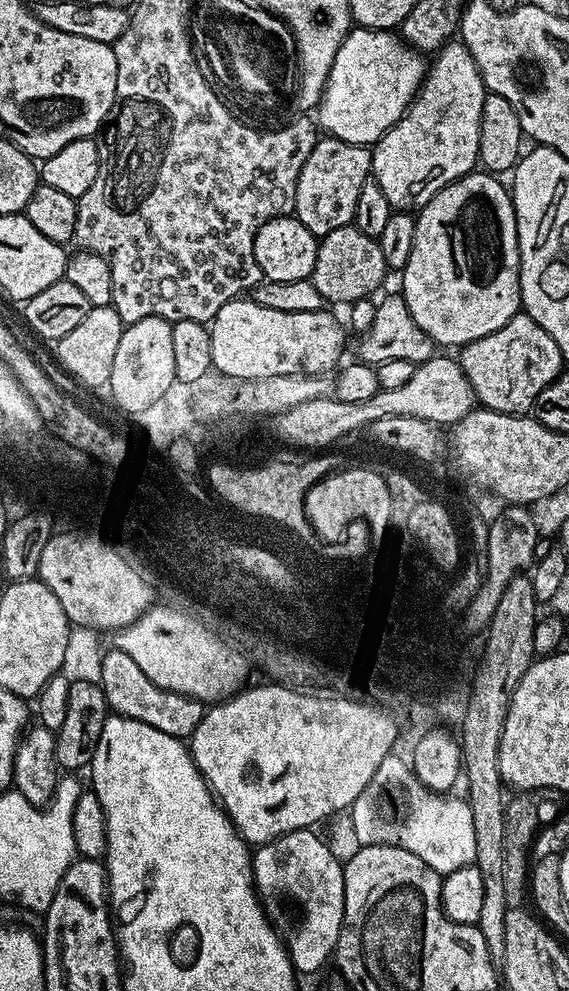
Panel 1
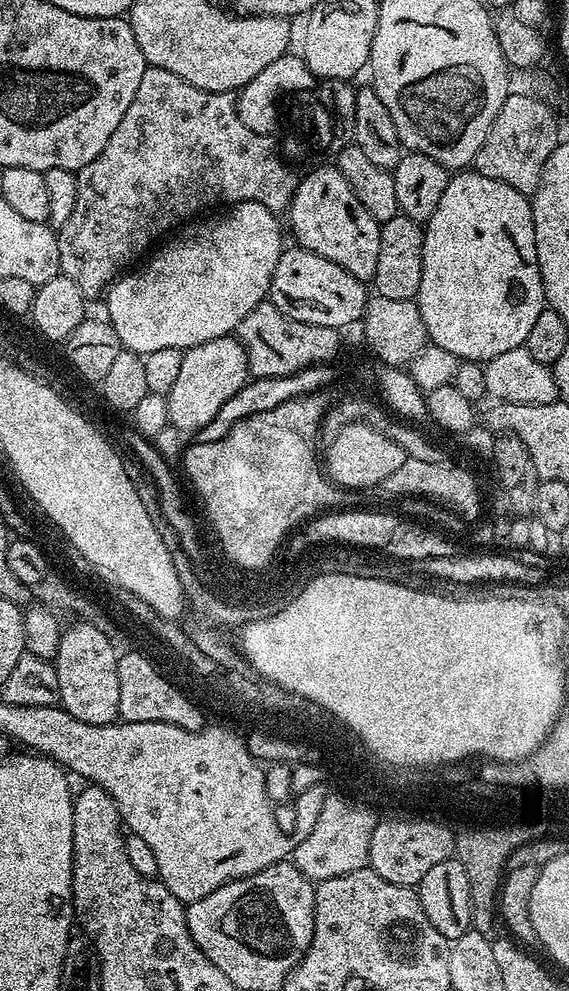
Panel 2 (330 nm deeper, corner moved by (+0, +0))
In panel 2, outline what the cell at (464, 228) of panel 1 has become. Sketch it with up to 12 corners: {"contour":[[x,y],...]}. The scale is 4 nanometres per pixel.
{"contour":[[464,170],[423,225],[429,341],[487,362],[546,307],[532,202]]}

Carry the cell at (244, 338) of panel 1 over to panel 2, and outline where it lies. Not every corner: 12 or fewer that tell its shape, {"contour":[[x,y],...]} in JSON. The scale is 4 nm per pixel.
{"contour":[[235,335],[187,349],[168,424],[195,434],[249,379]]}

